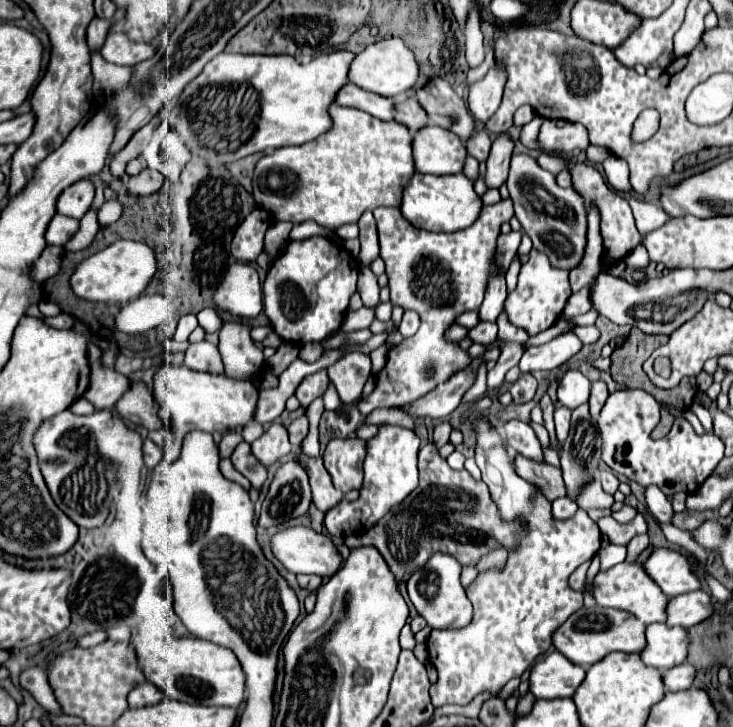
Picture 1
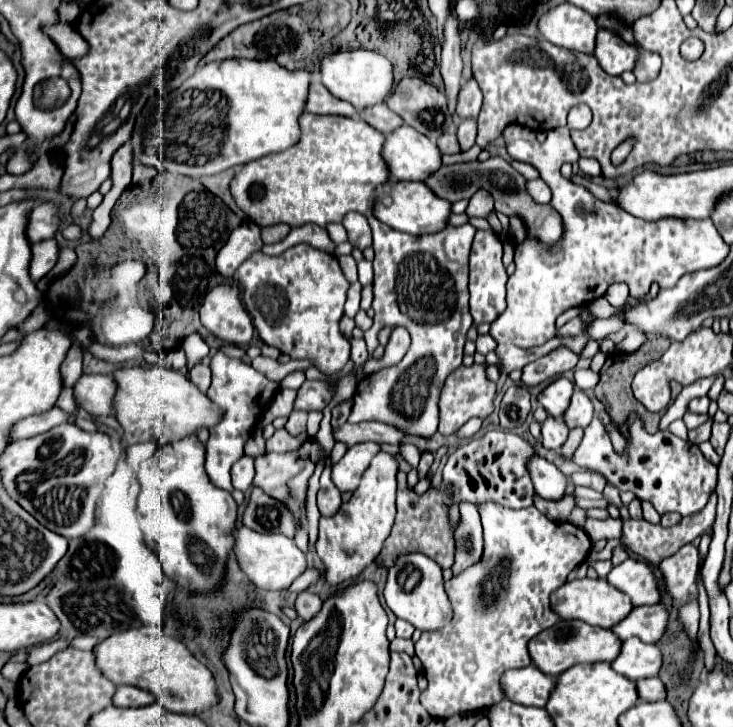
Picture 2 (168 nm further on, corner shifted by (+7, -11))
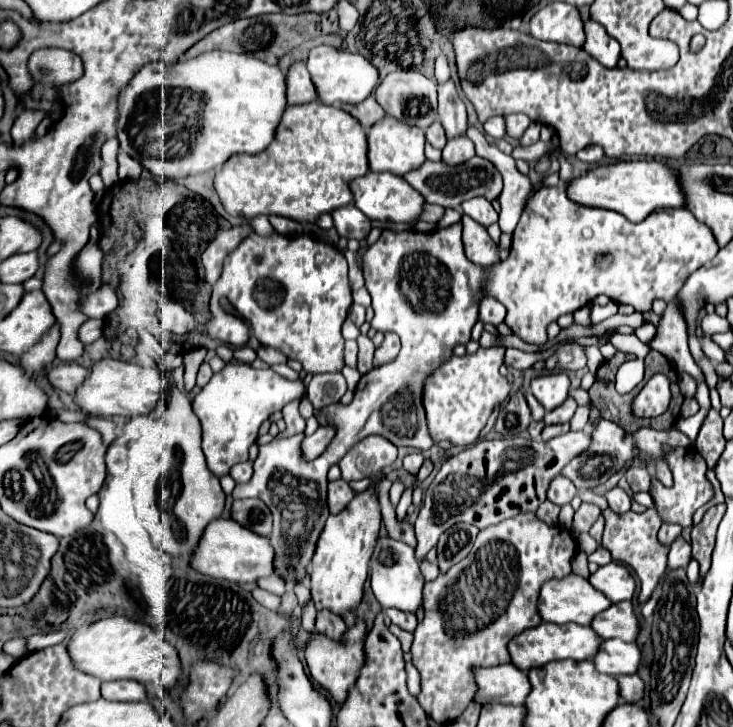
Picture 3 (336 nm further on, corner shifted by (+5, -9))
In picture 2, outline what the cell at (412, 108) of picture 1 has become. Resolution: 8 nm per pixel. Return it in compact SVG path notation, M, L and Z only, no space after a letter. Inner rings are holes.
M378 103L374 107L362 109L360 111L360 119L364 119L368 125L372 125L378 131L382 131L384 135L390 135L396 127L404 125L400 115L396 115L392 109L388 109L386 103Z

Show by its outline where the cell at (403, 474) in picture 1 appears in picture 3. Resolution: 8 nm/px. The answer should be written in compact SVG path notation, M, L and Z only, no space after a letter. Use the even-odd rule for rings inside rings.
M376 487L358 493L346 505L346 509L328 517L324 531L318 539L318 547L310 569L310 595L316 611L330 609L332 613L342 617L360 605L362 587L364 581L368 579L370 555L374 551L380 533L380 521L382 521L376 493L378 493Z

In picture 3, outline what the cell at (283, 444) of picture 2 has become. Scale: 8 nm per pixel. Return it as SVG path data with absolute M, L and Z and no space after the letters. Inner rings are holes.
M298 401L288 403L288 405L282 409L282 413L284 413L284 421L286 421L286 431L280 433L280 437L292 437L292 435L304 431L306 421L304 421L302 415L298 413Z

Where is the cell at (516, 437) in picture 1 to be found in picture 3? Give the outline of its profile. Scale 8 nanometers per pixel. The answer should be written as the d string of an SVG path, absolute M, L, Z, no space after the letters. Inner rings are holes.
M558 475L552 483L550 483L550 489L548 489L548 499L556 505L566 505L572 501L572 497L576 495L576 487L570 483L570 479Z

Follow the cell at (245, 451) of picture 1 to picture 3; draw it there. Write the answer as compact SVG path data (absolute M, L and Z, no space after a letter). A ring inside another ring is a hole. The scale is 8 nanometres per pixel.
M246 461L246 463L234 465L234 469L230 469L230 475L232 475L232 479L234 479L236 483L246 483L246 481L250 481L250 477L252 477L252 463Z

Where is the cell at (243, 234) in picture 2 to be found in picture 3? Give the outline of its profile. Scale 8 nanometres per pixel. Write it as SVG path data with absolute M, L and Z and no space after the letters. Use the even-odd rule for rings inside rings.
M240 225L240 227L232 227L228 231L220 231L216 235L216 239L206 247L206 251L202 253L200 261L206 269L206 283L214 285L222 273L222 261L224 257L238 247L238 243L248 237L252 233L250 225Z

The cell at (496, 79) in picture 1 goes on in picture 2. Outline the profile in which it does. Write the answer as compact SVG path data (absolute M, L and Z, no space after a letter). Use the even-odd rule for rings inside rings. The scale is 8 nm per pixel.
M464 119L458 127L458 141L460 141L460 147L462 151L470 149L476 141L476 135L478 135L478 123L476 119Z

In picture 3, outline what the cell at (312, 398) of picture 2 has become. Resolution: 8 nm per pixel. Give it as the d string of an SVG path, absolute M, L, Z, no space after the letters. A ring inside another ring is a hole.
M342 373L314 375L306 391L314 409L322 409L326 405L338 403L344 393L346 393L346 379L342 377Z

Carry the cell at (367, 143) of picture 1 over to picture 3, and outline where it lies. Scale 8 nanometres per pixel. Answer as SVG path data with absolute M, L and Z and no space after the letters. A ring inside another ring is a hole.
M320 101L288 105L274 141L262 153L238 153L230 157L216 173L214 189L224 209L234 217L282 215L314 223L322 213L332 213L352 203L348 183L370 171L366 153L366 131L350 113Z

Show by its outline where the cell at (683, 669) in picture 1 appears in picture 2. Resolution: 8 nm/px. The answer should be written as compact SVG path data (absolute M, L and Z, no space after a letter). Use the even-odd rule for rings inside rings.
M658 677L636 681L638 695L642 701L660 701L666 699L666 685Z

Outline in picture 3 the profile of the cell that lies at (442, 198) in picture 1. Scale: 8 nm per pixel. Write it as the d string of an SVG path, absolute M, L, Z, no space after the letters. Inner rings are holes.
M366 173L358 179L354 179L350 183L350 191L354 195L354 205L368 217L374 221L382 221L382 223L410 223L414 219L418 219L418 215L422 213L422 195L416 193L416 189L412 189L406 181L402 181L402 177L394 177L392 173Z

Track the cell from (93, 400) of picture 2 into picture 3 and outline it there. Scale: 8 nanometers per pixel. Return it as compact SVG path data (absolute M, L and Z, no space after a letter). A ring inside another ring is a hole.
M54 363L46 371L46 377L58 391L66 391L72 395L76 387L86 379L86 373L86 367L80 367L78 363Z

